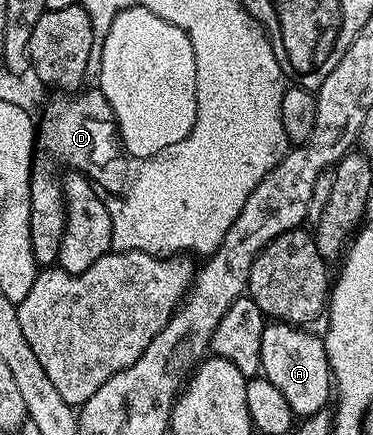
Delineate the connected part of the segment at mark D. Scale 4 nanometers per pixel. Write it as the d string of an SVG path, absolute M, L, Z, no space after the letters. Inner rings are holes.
M100 88L89 89L58 93L54 102L46 104L45 115L39 118L31 172L31 252L41 268L56 263L63 244L65 195L61 166L88 176L110 195L120 195L127 186L126 159L113 109Z

